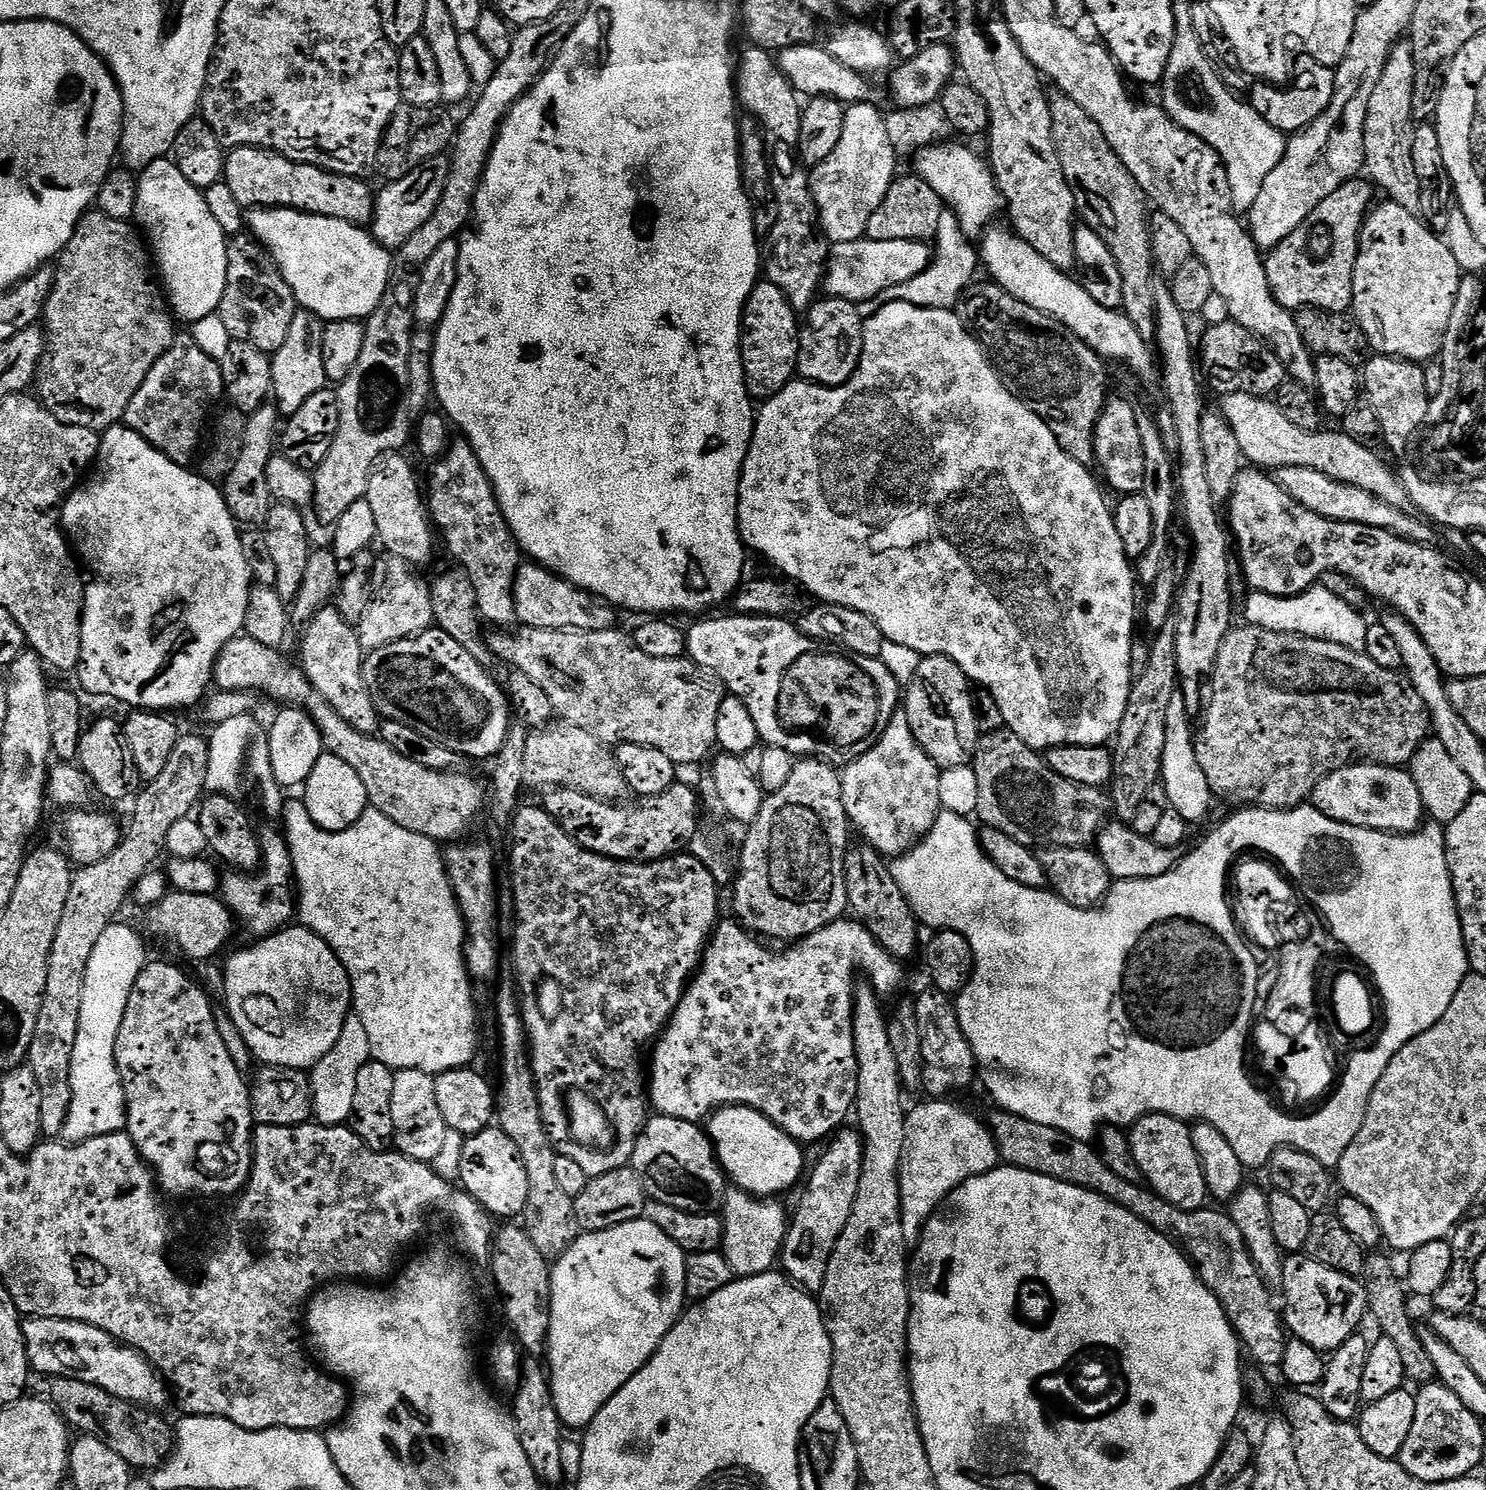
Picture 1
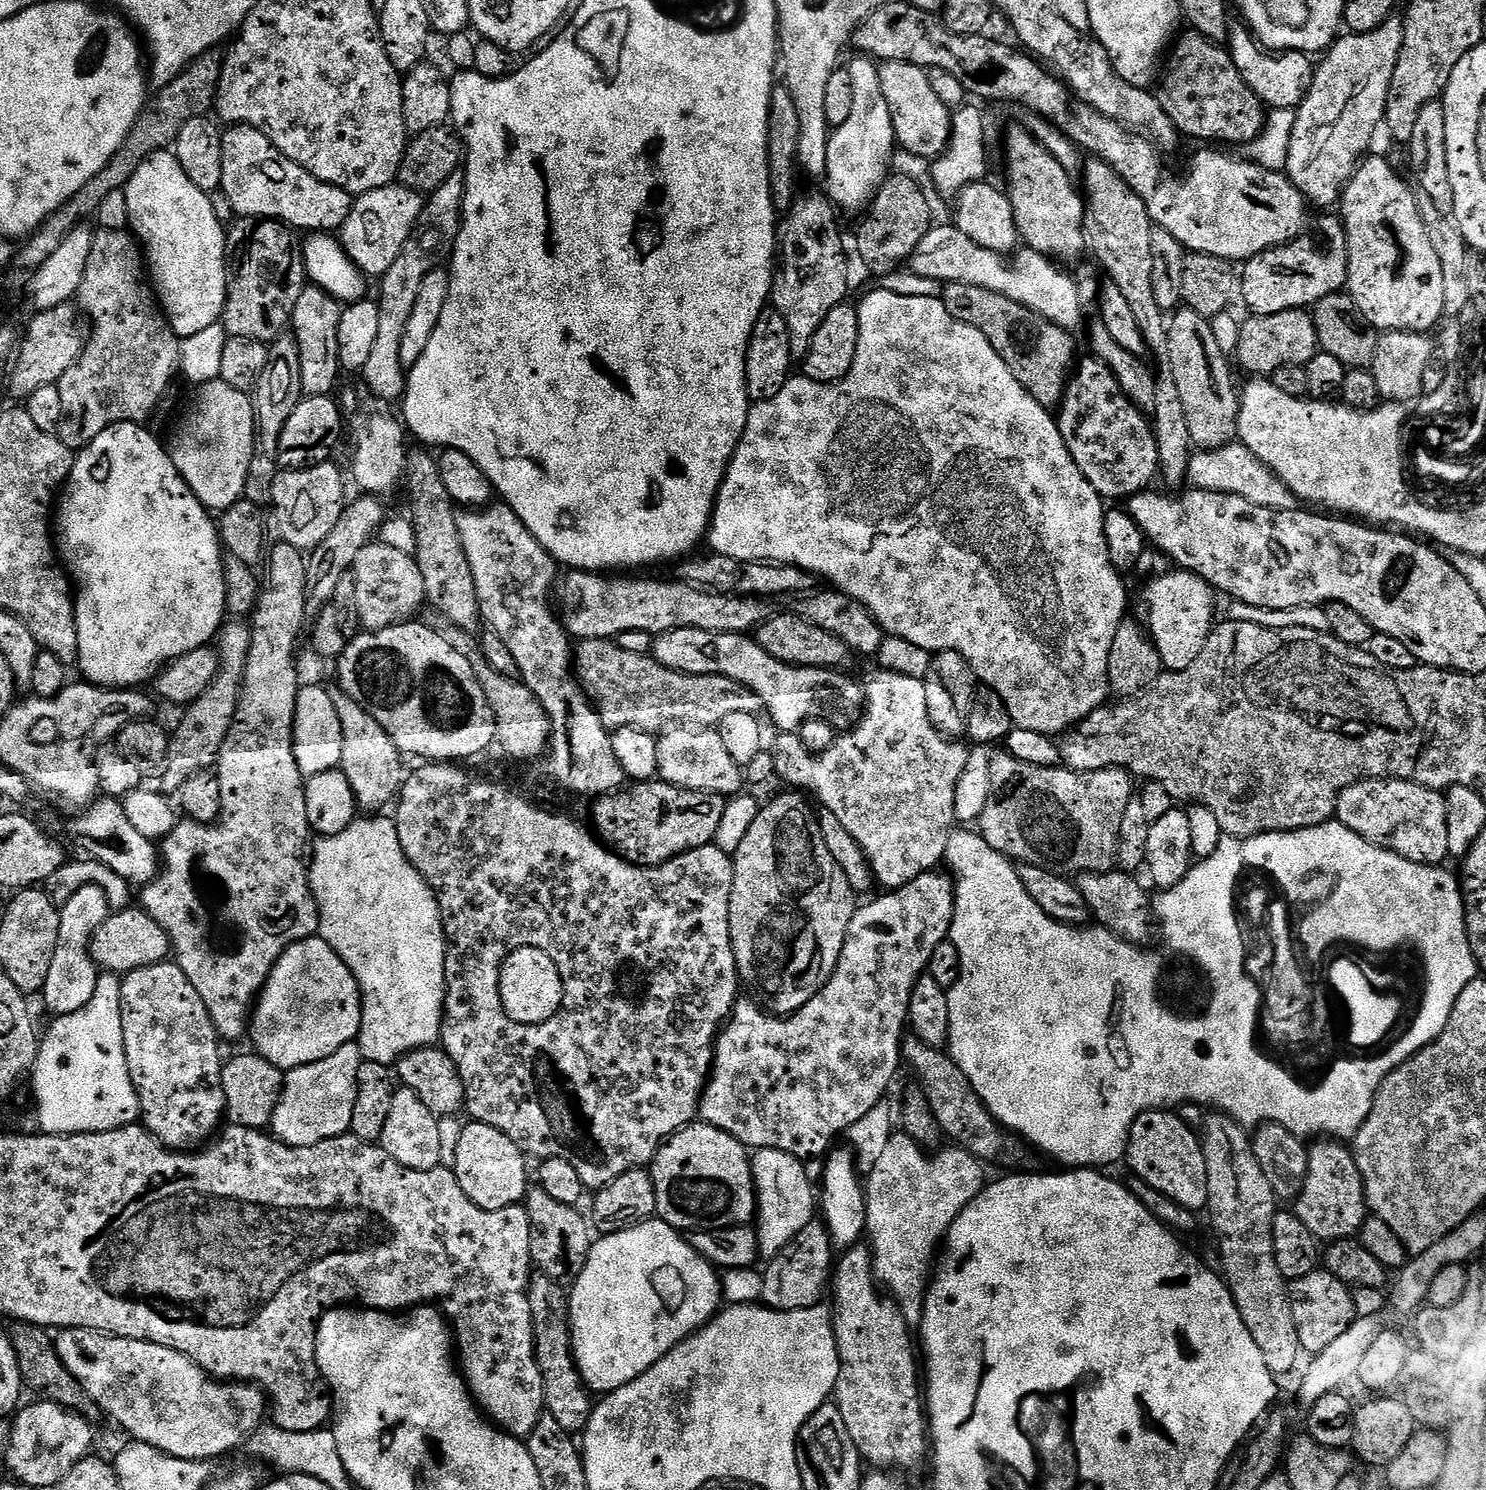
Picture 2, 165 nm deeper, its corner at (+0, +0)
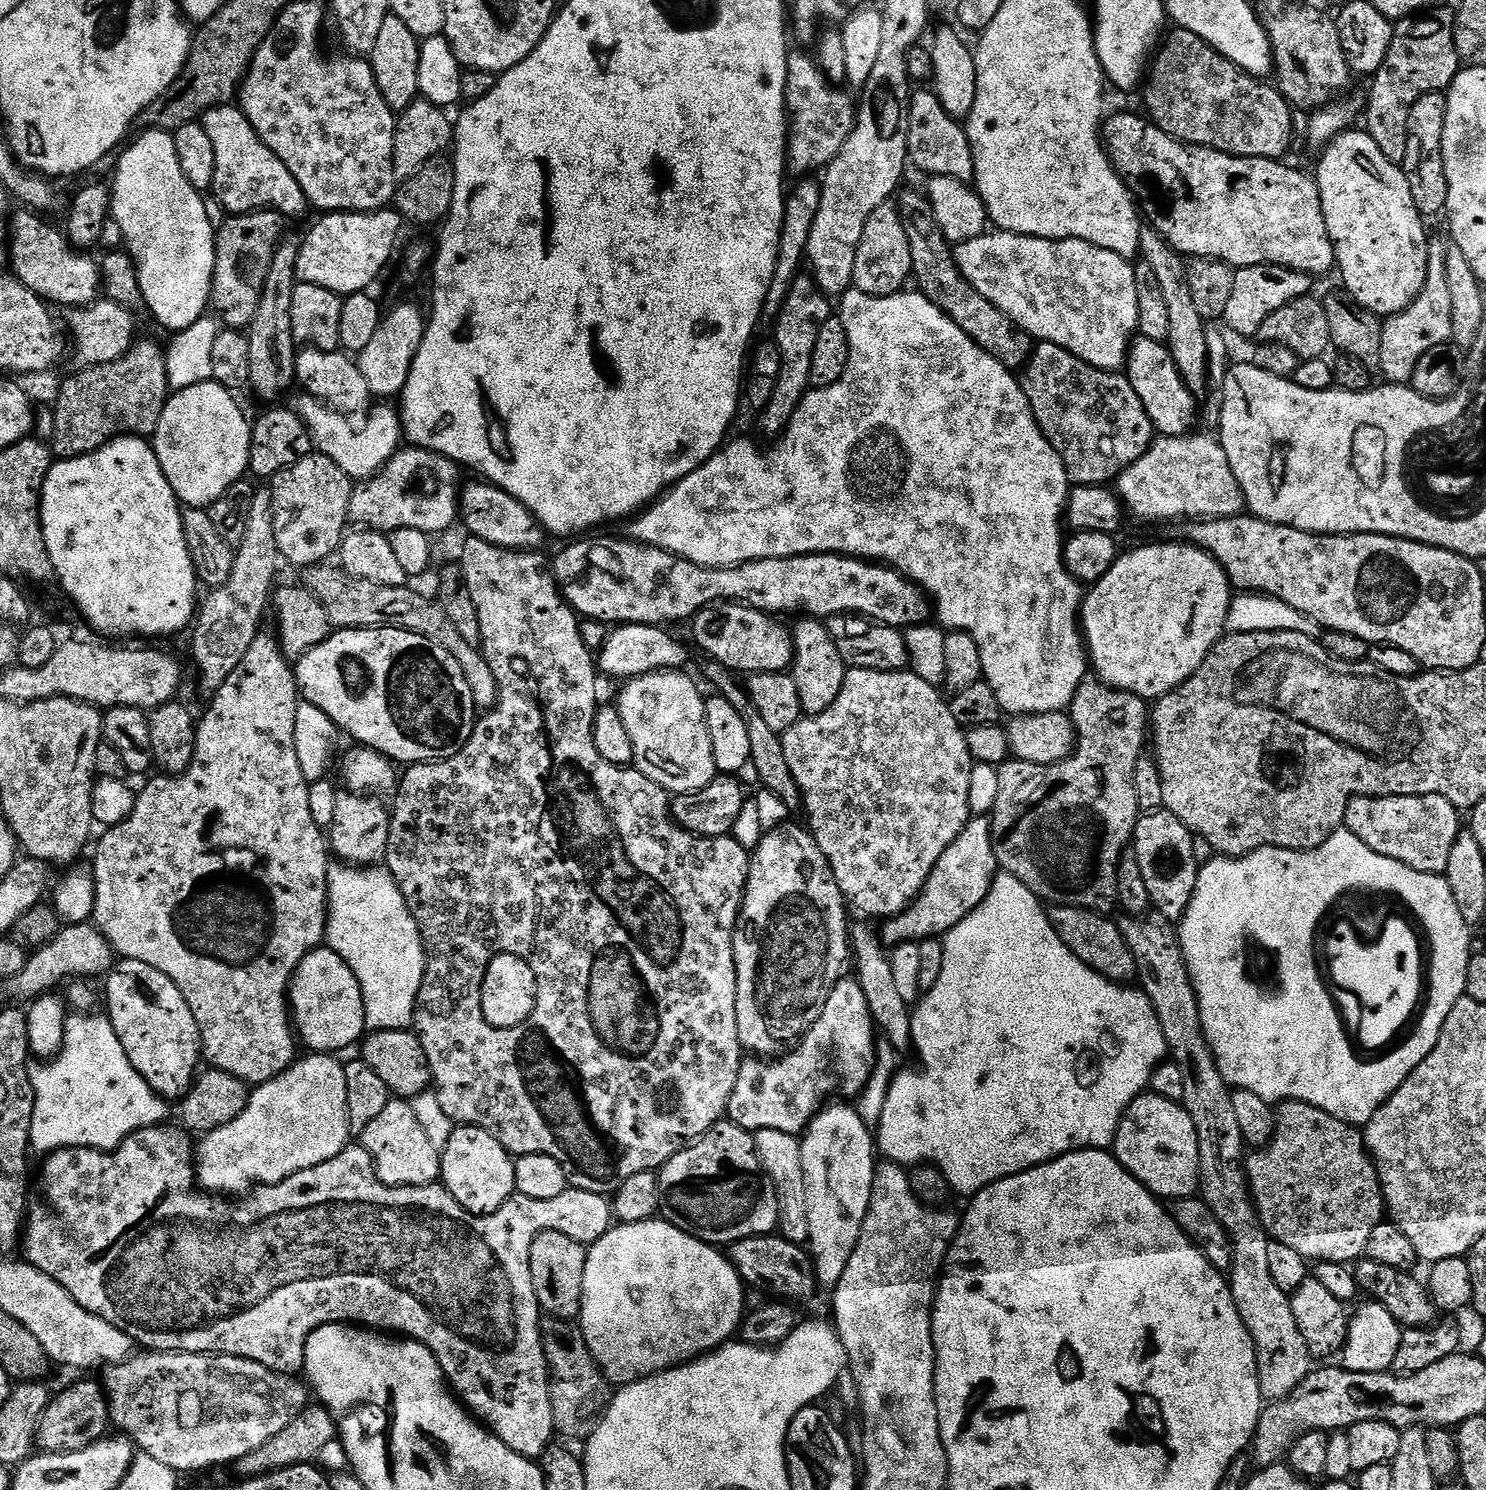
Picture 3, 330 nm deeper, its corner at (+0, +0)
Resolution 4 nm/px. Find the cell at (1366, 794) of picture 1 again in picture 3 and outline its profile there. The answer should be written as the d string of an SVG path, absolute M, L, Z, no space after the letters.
M1355 796L1346 806L1344 828L1354 834L1354 838L1362 838L1374 854L1382 854L1386 858L1394 858L1394 862L1402 862L1414 870L1442 874L1446 870L1446 862L1450 862L1450 852L1454 850L1454 842L1462 830L1461 813L1441 796Z

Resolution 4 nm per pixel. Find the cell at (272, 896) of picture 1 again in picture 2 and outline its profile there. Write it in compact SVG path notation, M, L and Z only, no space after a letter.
M283 542L271 545L266 556L266 569L268 568L268 581L262 584L262 593L257 601L257 610L250 618L252 625L252 645L244 671L244 686L240 693L240 703L236 705L236 717L230 726L230 734L226 734L226 742L222 742L220 757L216 759L214 771L218 778L218 790L222 792L222 810L220 819L215 824L199 824L193 820L184 818L174 826L174 830L162 841L162 867L159 869L156 879L143 885L141 894L138 896L139 907L148 913L162 930L166 930L171 951L174 953L174 962L190 978L190 986L198 990L198 998L206 1006L210 1018L216 1027L216 1034L221 1041L245 1039L250 1028L252 1009L259 997L268 976L272 973L278 958L294 942L302 942L306 938L317 935L320 930L320 911L316 905L316 899L312 897L312 884L308 880L310 871L306 863L306 857L310 852L310 829L306 818L306 794L304 786L306 778L298 770L298 764L292 750L292 726L296 717L296 699L302 687L302 679L296 673L296 643L300 640L300 634L304 630L304 619L310 613L310 601L308 595L308 561L305 553L299 548Z

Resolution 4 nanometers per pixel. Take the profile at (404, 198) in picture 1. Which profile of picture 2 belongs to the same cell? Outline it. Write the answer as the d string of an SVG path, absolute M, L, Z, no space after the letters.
M396 182L355 197L350 218L346 218L340 227L338 241L365 277L383 278L390 266L394 266L398 254L402 254L402 246L406 246L406 238L410 238L422 214L424 202L425 197L421 193L403 188Z

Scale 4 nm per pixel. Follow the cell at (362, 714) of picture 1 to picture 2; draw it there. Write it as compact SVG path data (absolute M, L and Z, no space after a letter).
M336 690L332 692L332 702L342 726L342 758L339 769L346 774L346 782L350 782L350 790L356 795L357 809L364 814L379 813L399 797L400 787L406 779L405 761L398 746L394 746L382 726L378 726L378 722L374 722L369 712L358 706L354 698Z

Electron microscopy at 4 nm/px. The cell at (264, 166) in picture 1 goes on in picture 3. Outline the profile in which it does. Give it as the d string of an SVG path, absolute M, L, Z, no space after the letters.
M239 107L211 108L202 117L202 123L210 142L214 145L214 182L211 191L222 202L225 213L259 212L271 210L285 218L300 216L309 211L310 205L302 186L286 170L274 150L262 142L262 138L250 126L246 114Z

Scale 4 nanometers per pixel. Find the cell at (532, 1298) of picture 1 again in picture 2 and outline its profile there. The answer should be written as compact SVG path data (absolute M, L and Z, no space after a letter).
M536 1272L528 1281L534 1350L538 1370L542 1374L545 1413L554 1418L562 1430L569 1434L580 1434L592 1417L594 1396L584 1385L576 1365L576 1356L572 1353L572 1311L568 1305L569 1299L565 1285L554 1282L554 1278L546 1278L546 1274Z

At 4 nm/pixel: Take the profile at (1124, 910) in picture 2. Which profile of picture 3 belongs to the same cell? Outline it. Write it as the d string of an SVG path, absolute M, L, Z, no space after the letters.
M1159 914L1146 916L1124 916L1119 921L1122 938L1126 938L1126 946L1130 946L1130 954L1134 954L1136 974L1139 987L1152 999L1158 1022L1162 1026L1162 1034L1166 1038L1168 1056L1182 1070L1186 1094L1183 1106L1194 1118L1194 1126L1198 1130L1198 1154L1200 1155L1200 1188L1202 1199L1218 1214L1218 1222L1226 1226L1232 1239L1234 1262L1230 1273L1230 1287L1234 1306L1238 1306L1238 1314L1250 1334L1256 1347L1256 1365L1258 1366L1258 1386L1260 1395L1265 1401L1282 1400L1294 1394L1298 1386L1313 1371L1314 1361L1308 1352L1306 1338L1302 1338L1302 1330L1298 1330L1298 1322L1294 1322L1294 1310L1289 1293L1278 1290L1274 1278L1270 1278L1270 1269L1266 1250L1270 1237L1264 1231L1260 1216L1256 1212L1256 1203L1248 1187L1248 1174L1242 1161L1246 1156L1246 1145L1242 1138L1242 1130L1238 1126L1232 1101L1233 1089L1222 1078L1218 1070L1218 1062L1204 1037L1204 1027L1200 1017L1200 1000L1192 985L1188 973L1188 963L1184 957L1184 948L1180 945L1180 934L1177 925Z

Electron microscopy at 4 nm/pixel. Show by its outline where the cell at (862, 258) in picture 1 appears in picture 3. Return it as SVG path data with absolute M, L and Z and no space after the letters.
M999 230L985 231L983 236L970 238L966 242L955 245L954 255L957 270L962 274L962 278L966 278L966 282L970 282L973 290L978 294L982 294L982 298L986 298L986 302L998 306L998 310L1002 310L1002 314L1006 314L1006 318L1013 320L1023 332L1027 332L1033 341L1062 346L1062 350L1074 354L1082 362L1107 372L1115 372L1125 367L1128 358L1128 347L1131 346L1138 332L1138 286L1136 285L1136 270L1132 260L1114 254L1114 250L1102 250L1090 242L1047 240L1046 238L1034 238L1033 236L1019 236L1013 232Z

